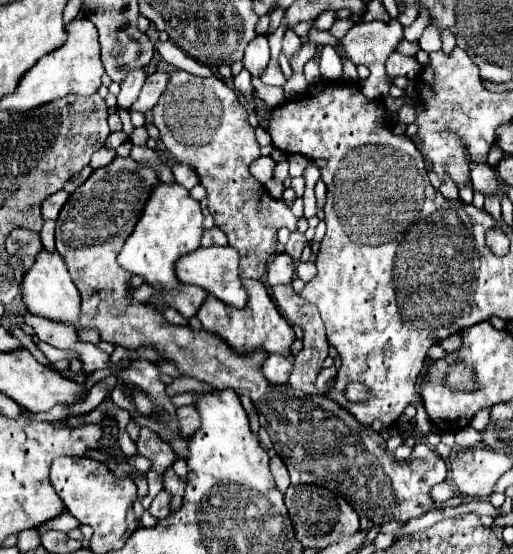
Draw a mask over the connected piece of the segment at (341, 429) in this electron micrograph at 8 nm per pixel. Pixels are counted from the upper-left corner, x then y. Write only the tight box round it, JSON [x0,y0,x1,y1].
[56,157,446,525]

